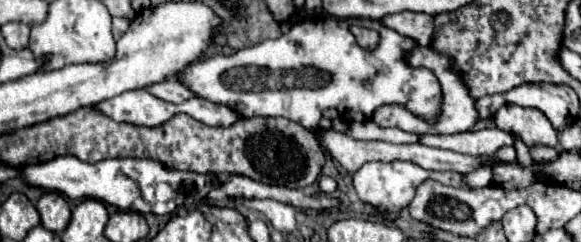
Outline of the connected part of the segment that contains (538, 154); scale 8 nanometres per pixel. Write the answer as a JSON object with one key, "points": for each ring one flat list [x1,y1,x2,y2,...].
{"points":[[530,146,530,156,536,160,554,160,560,152,556,148,546,148,546,146]]}

